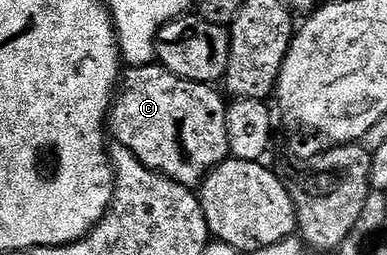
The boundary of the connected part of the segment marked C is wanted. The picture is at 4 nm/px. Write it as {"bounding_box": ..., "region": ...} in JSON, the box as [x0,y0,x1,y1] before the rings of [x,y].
{"bounding_box":[109,63,231,186],"region":[[[158,63],[146,64],[140,68],[128,67],[121,76],[121,87],[118,89],[117,95],[111,105],[109,113],[109,132],[113,137],[114,143],[125,146],[131,153],[140,160],[149,170],[160,172],[162,176],[167,176],[171,180],[176,180],[179,184],[188,186],[198,186],[213,171],[222,160],[228,159],[231,147],[229,146],[229,138],[227,137],[227,109],[228,101],[223,101],[221,97],[215,93],[216,89],[209,84],[198,84],[192,80],[186,80],[180,76],[173,75],[166,68]]]}

